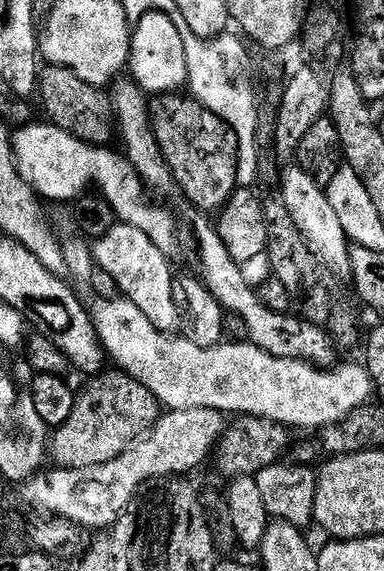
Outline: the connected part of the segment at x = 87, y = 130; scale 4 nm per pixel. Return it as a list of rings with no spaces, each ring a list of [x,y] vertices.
[[[47,66],[40,75],[41,95],[42,103],[50,114],[48,119],[51,124],[90,144],[106,145],[110,143],[110,138],[115,138],[116,116],[111,96],[101,87],[93,87],[80,81],[74,71],[67,67]]]

